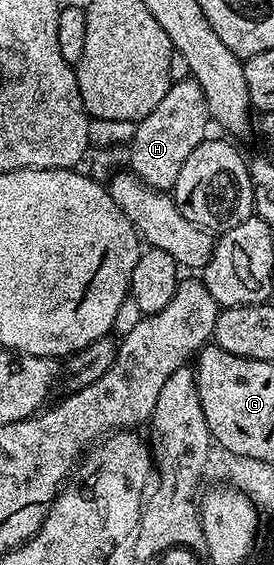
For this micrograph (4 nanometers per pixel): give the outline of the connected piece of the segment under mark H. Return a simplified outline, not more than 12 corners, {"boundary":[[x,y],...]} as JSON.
{"boundary":[[172,83],[137,123],[128,169],[172,191],[211,119],[203,88]]}

